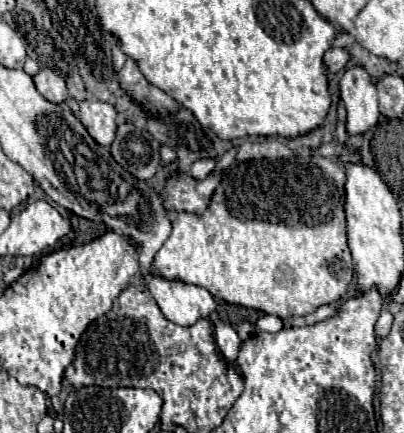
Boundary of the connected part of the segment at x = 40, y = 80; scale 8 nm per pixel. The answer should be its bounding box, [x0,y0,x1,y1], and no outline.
[32,69,68,103]

